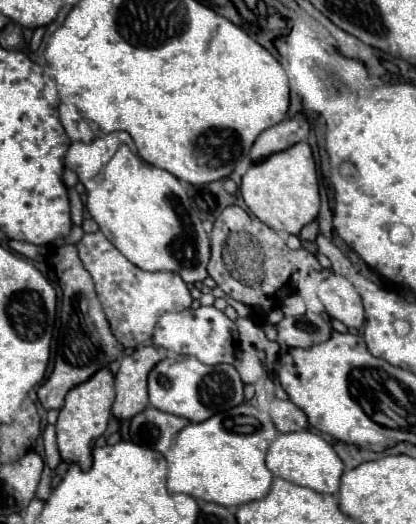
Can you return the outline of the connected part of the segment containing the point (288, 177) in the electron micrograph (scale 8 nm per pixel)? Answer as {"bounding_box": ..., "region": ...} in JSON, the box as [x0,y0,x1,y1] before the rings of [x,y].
{"bounding_box":[239,141,319,235],"region":[[[301,141],[289,149],[271,153],[259,163],[251,163],[239,189],[245,205],[257,219],[279,233],[299,235],[299,231],[319,213],[319,183],[309,143]]]}

